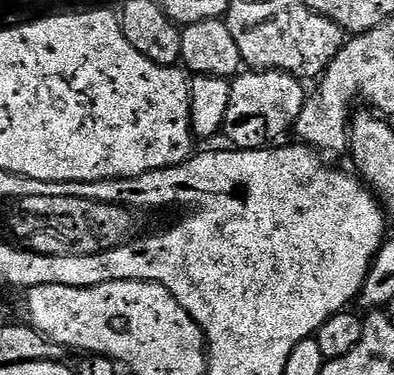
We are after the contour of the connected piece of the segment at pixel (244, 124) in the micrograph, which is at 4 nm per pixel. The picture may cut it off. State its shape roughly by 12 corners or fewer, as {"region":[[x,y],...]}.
{"region":[[248,70],[231,85],[222,136],[267,148],[295,129],[305,85]]}

